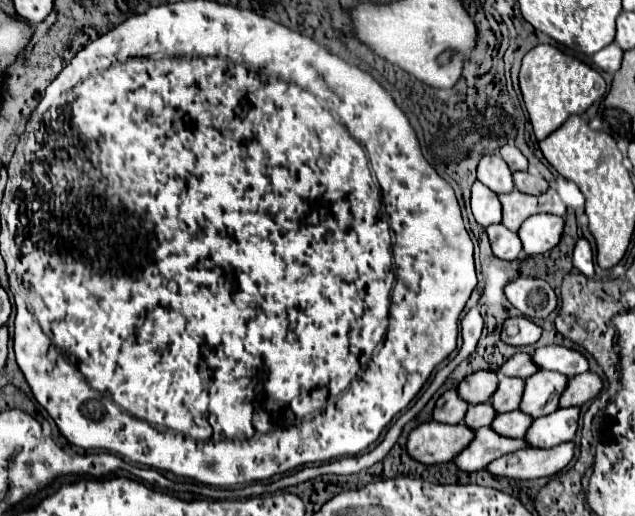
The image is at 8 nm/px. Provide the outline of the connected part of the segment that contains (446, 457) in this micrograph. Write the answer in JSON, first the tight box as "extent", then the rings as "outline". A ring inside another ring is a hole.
{"extent":[407,422,473,464],"outline":[[[425,422],[411,430],[407,438],[407,454],[421,464],[443,464],[453,460],[469,442],[473,432],[463,426],[449,426],[441,422]]]}

